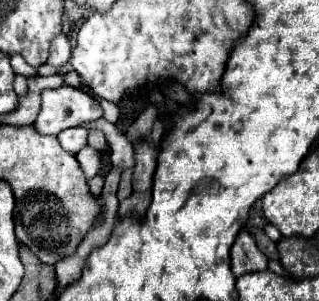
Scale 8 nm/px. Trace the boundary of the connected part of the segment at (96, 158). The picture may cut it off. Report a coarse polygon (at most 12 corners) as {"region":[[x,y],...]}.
{"region":[[90,145],[76,155],[86,179],[100,171],[100,151]]}

